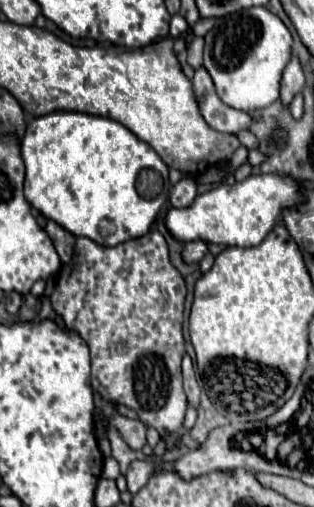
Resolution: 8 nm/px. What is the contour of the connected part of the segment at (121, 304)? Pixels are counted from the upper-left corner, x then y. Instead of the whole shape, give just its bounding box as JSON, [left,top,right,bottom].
[51,230,187,456]

